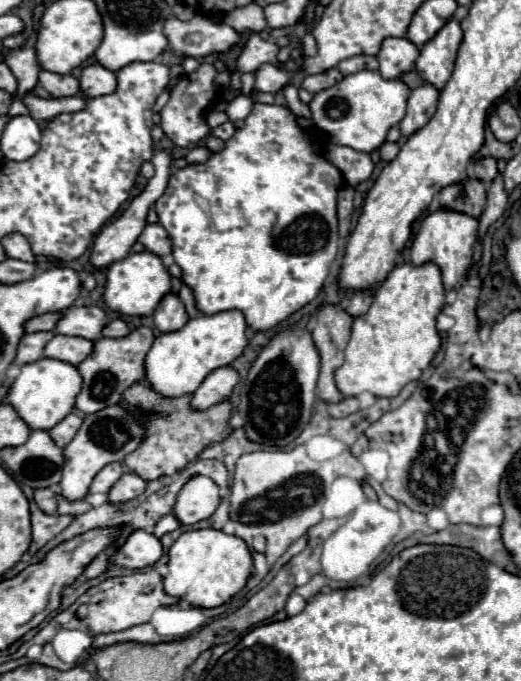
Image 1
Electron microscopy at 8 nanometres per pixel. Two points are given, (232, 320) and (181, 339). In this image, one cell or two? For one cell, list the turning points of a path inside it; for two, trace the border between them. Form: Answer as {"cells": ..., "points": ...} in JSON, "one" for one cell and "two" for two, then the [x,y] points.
{"cells":"one","points":[[184,336]]}

